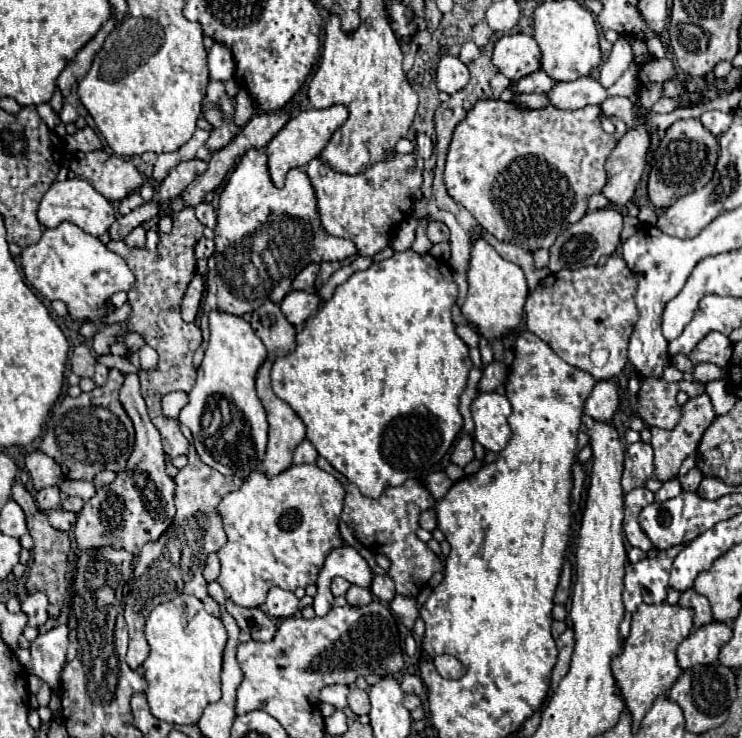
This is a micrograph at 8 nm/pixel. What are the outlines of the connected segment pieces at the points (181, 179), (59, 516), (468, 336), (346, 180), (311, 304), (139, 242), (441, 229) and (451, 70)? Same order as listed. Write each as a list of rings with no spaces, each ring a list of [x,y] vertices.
[[[191,159],[191,161],[183,161],[177,167],[173,167],[169,171],[169,175],[161,181],[159,191],[157,191],[157,201],[165,203],[171,197],[179,195],[197,175],[201,175],[203,171],[207,171],[207,163],[201,159]]]
[[[61,507],[47,511],[47,517],[49,517],[49,523],[51,523],[55,529],[61,529],[61,531],[69,531],[71,525],[75,523],[75,519],[77,519],[75,513],[63,511]]]
[[[455,325],[455,331],[457,331],[457,335],[459,335],[469,347],[477,347],[477,345],[479,345],[479,339],[477,339],[475,331],[473,331],[469,325]]]
[[[393,153],[391,159],[379,161],[359,175],[335,171],[325,159],[315,157],[307,165],[307,175],[315,187],[317,211],[325,231],[329,235],[353,241],[359,255],[371,257],[381,253],[393,239],[399,223],[409,215],[413,193],[421,187],[421,171],[413,153]]]
[[[289,291],[281,303],[281,309],[287,321],[295,327],[301,327],[321,305],[317,291]]]
[[[135,227],[123,241],[129,247],[145,247],[145,229],[143,227]]]
[[[431,221],[429,227],[427,227],[427,237],[431,243],[443,243],[443,241],[449,241],[449,229],[445,223],[439,223],[439,221]]]
[[[445,55],[437,67],[437,87],[449,95],[457,93],[469,83],[469,69],[453,55]]]

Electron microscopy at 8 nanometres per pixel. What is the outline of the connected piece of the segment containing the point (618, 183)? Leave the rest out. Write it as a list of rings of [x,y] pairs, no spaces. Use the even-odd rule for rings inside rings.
[[[639,119],[637,125],[631,131],[627,131],[625,137],[611,151],[605,165],[607,185],[603,187],[601,193],[613,205],[627,205],[631,201],[645,169],[645,157],[649,145],[651,145],[649,133]]]

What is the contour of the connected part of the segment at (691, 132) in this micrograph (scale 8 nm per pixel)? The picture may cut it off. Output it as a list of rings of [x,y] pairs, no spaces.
[[[679,119],[675,121],[661,139],[649,171],[649,201],[657,209],[667,209],[675,199],[705,187],[711,181],[715,163],[719,157],[717,137],[703,127],[699,119]]]

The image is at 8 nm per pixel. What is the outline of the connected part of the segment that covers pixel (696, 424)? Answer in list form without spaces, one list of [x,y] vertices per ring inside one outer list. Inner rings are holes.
[[[701,393],[693,399],[689,399],[685,405],[683,405],[683,417],[681,421],[677,423],[675,429],[671,431],[663,431],[663,429],[657,429],[653,427],[651,429],[651,447],[655,451],[655,471],[653,471],[653,477],[659,479],[661,483],[665,481],[671,481],[677,477],[679,473],[679,467],[683,463],[683,459],[687,459],[689,455],[693,455],[697,451],[697,445],[699,445],[699,439],[701,435],[705,433],[705,429],[711,425],[711,421],[715,419],[715,411],[713,411],[713,405],[711,405],[711,399]]]

